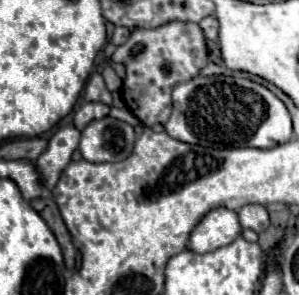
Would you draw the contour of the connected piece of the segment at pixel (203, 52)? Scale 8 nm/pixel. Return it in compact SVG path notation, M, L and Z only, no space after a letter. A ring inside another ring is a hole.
M173 21L167 25L161 25L157 29L135 29L129 37L127 43L119 45L111 57L115 63L125 65L127 77L123 81L123 101L129 107L129 111L147 127L153 127L157 123L165 125L169 115L171 115L171 91L177 83L189 81L193 79L201 67L207 65L207 47L205 47L205 37L203 31L199 29L197 23L181 23L181 21ZM135 45L143 45L143 49L139 53L133 53Z

